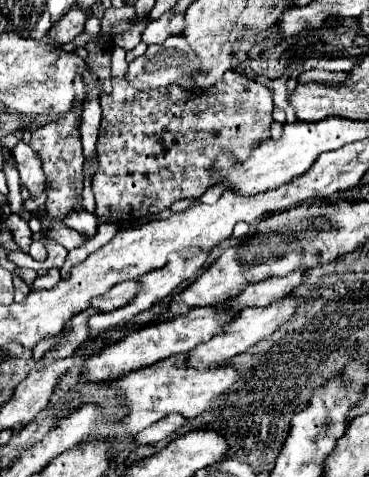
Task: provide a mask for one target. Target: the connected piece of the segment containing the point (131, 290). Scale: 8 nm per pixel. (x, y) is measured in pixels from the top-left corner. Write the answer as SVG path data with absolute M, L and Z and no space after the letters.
M137 280L121 282L121 284L117 284L117 286L113 286L113 290L105 292L101 298L93 298L91 308L105 310L105 312L109 312L109 310L117 310L119 306L125 306L129 300L133 300L137 288L139 288Z

